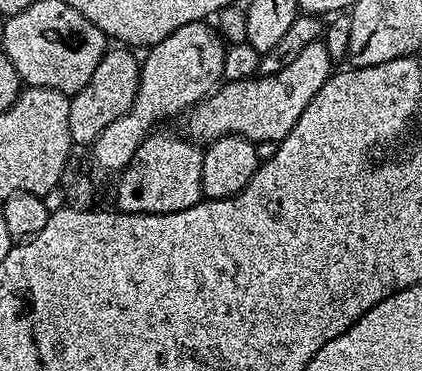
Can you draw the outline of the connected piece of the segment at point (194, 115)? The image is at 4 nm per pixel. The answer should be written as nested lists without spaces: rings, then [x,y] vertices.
[[[325,42],[308,45],[300,53],[300,57],[296,57],[292,65],[284,65],[280,73],[258,75],[235,83],[223,82],[217,90],[185,112],[185,134],[202,145],[213,139],[223,139],[225,135],[253,139],[255,144],[279,142],[293,129],[296,121],[300,121],[300,113],[308,109],[308,101],[312,101],[312,97],[320,93],[324,81],[328,81],[331,74],[332,60]]]

